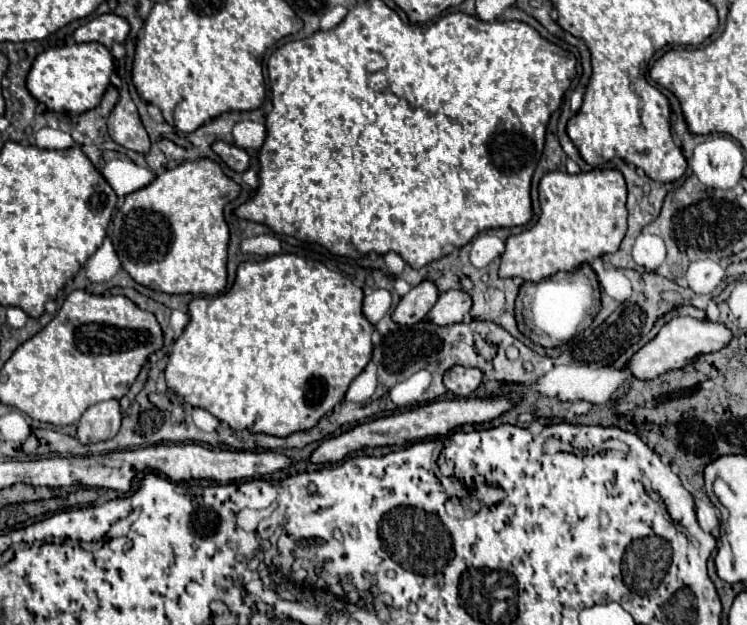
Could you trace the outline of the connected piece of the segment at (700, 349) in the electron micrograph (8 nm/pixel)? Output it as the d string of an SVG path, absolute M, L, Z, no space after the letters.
M677 316L675 320L667 322L649 344L639 348L631 356L631 360L627 362L625 368L637 380L651 380L651 378L657 378L659 374L669 372L669 370L685 368L701 354L721 350L723 346L729 344L729 340L731 340L731 330L725 328L723 324L715 324L709 320L695 320L695 318L687 318L687 316Z

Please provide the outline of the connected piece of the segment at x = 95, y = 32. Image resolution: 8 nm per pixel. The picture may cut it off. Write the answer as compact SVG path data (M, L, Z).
M101 14L73 32L75 42L99 42L105 48L119 44L127 38L129 24L125 18L117 14Z

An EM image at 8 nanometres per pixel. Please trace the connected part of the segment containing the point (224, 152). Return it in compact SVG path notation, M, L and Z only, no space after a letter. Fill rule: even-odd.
M215 142L213 152L221 156L221 160L235 172L245 172L249 166L249 154L243 148L237 148L235 144L227 144L227 142Z

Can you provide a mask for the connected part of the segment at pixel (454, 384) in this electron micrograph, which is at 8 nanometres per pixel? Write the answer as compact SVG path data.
M453 366L445 372L443 376L443 384L445 388L453 394L453 396L469 396L477 390L477 386L481 384L481 370L477 368L465 368L465 366Z

